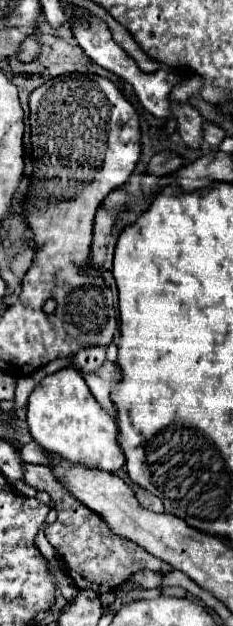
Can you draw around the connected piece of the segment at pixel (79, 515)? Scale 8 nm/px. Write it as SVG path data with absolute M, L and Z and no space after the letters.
M24 465L24 481L38 491L46 491L56 509L56 521L50 523L44 533L50 545L58 551L60 559L66 563L66 571L78 589L92 589L96 593L110 593L112 589L120 587L130 575L140 569L162 569L168 571L168 563L148 555L142 547L136 547L130 539L124 539L112 531L108 531L108 523L100 519L92 509L80 505L78 499L72 499L72 493L56 479L54 471L46 465Z

